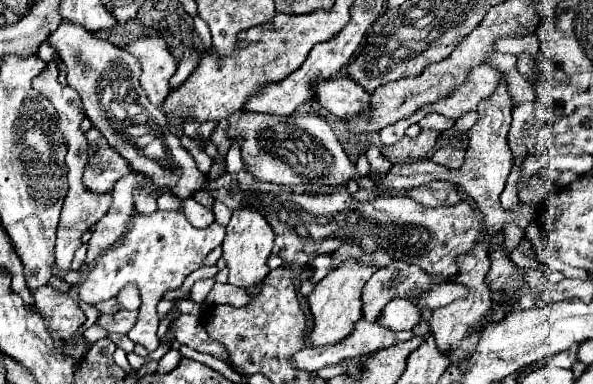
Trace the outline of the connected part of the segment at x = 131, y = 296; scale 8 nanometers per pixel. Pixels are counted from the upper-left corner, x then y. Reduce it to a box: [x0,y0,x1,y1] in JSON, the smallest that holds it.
[117,285,139,311]

